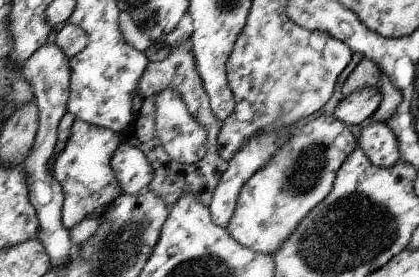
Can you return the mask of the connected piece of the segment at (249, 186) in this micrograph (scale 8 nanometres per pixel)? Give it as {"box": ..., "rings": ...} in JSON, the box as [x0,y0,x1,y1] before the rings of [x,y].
{"box":[226,114,356,257],"rings":[[[321,114],[309,121],[246,183],[226,230],[243,246],[273,257],[302,219],[330,194],[338,171],[355,149],[356,138],[342,120]]]}

